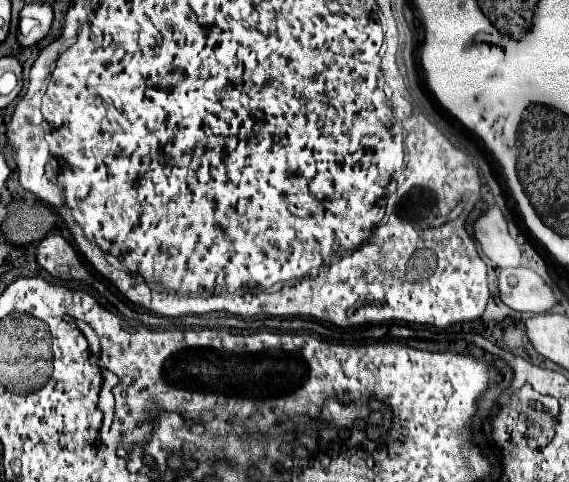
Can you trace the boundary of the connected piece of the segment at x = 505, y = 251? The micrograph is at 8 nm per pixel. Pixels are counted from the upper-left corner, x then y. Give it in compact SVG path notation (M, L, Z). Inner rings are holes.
M489 207L473 225L475 239L479 241L483 253L499 269L519 267L521 251L517 241L507 231L507 221L499 207Z

